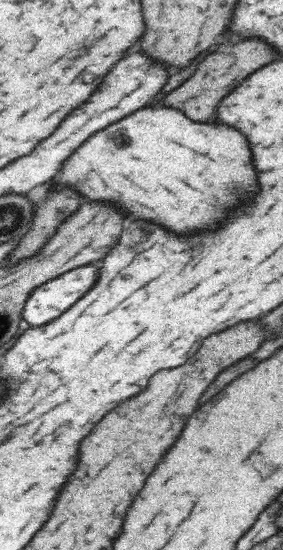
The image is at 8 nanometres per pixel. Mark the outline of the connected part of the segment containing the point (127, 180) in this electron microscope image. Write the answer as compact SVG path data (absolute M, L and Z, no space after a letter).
M167 107L139 109L95 133L73 153L71 159L63 163L61 175L55 179L57 187L71 185L91 201L115 203L127 215L133 215L133 219L145 217L177 233L215 229L215 225L227 215L229 207L237 205L239 199L249 201L255 191L255 183L257 179L251 163L251 151L241 133L225 125L193 123L183 113Z

